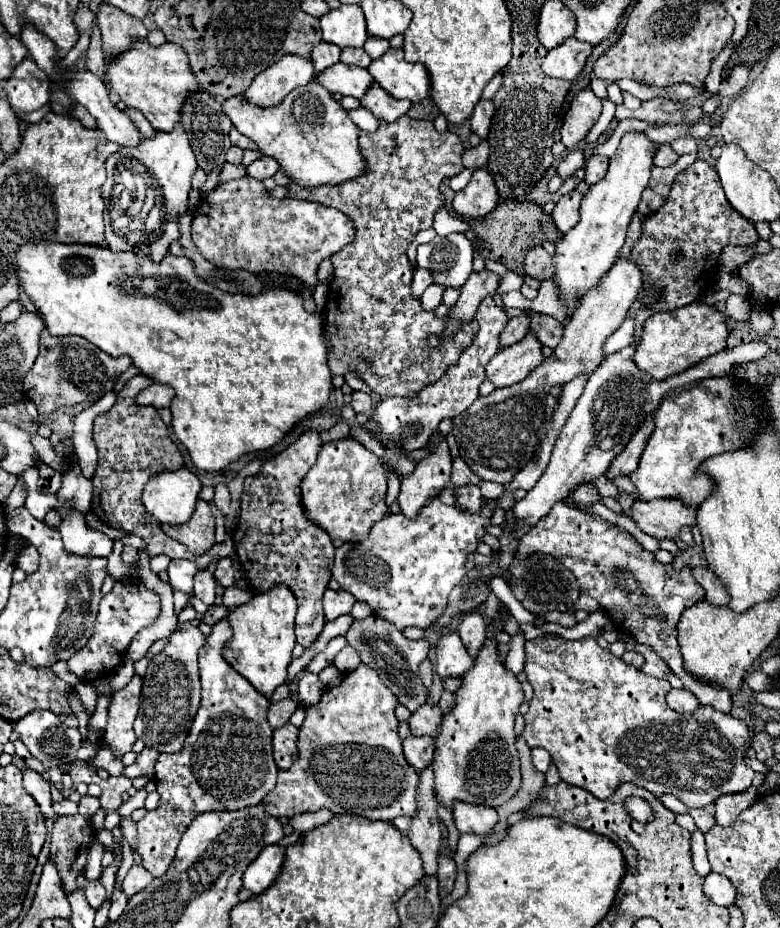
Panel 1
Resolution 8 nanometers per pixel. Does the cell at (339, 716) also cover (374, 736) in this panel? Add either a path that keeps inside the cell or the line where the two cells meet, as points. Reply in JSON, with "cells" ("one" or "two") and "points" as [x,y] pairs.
{"cells":"one","points":[[357,730]]}

